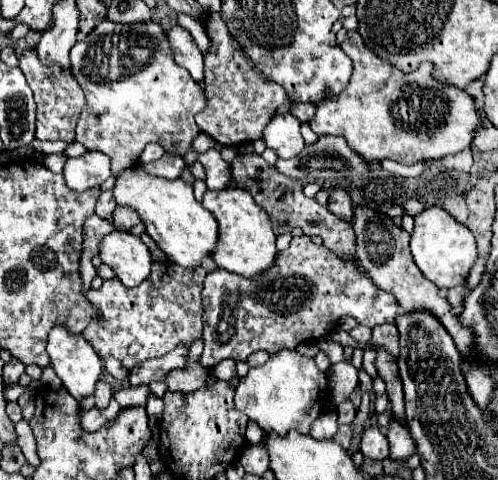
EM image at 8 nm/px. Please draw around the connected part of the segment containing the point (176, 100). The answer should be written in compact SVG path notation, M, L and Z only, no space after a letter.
M102 20L86 40L74 44L70 58L72 72L86 94L76 142L108 154L114 176L138 164L144 146L150 142L158 142L176 156L190 150L190 142L200 134L194 114L206 106L206 98L190 74L174 62L170 42L158 22L118 24Z

